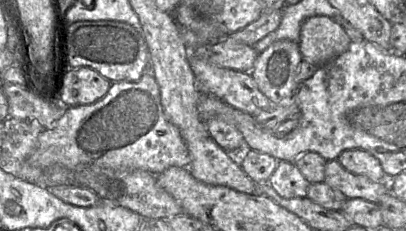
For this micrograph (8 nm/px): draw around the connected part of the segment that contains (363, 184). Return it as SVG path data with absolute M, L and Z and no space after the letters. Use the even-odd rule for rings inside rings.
M338 159L327 161L324 182L342 192L348 199L361 198L376 204L390 192L382 182L347 171Z

